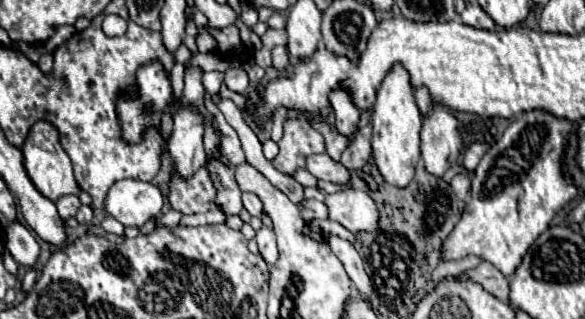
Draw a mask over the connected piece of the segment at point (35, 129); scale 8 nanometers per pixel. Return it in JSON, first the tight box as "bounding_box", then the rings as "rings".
{"bounding_box":[23,121,81,201],"rings":[[[37,121],[31,127],[31,131],[29,131],[27,139],[25,139],[25,145],[23,145],[23,157],[25,157],[25,169],[27,169],[29,177],[31,177],[31,181],[51,201],[57,201],[65,193],[79,193],[81,191],[75,177],[73,177],[71,159],[63,151],[63,147],[59,143],[59,133],[51,123]]]}

